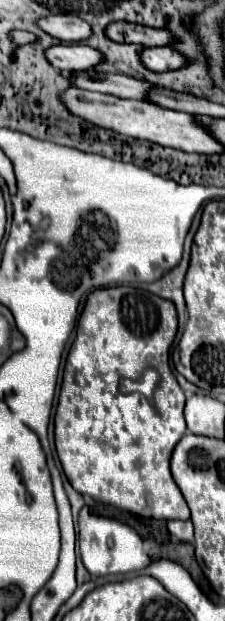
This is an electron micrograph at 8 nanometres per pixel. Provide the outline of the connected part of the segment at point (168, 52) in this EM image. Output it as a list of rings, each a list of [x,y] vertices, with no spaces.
[[[148,47],[142,51],[142,63],[152,71],[174,71],[186,65],[186,57],[172,47]]]

